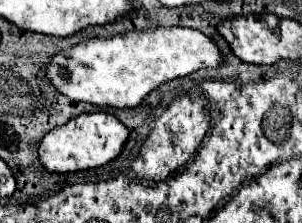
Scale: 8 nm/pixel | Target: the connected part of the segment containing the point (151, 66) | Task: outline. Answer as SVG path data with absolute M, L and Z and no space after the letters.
M149 27L143 31L131 31L111 39L91 39L81 45L69 47L55 55L47 69L49 81L75 101L85 101L97 107L133 109L159 85L187 77L199 69L215 69L225 63L219 47L199 33L187 27Z

